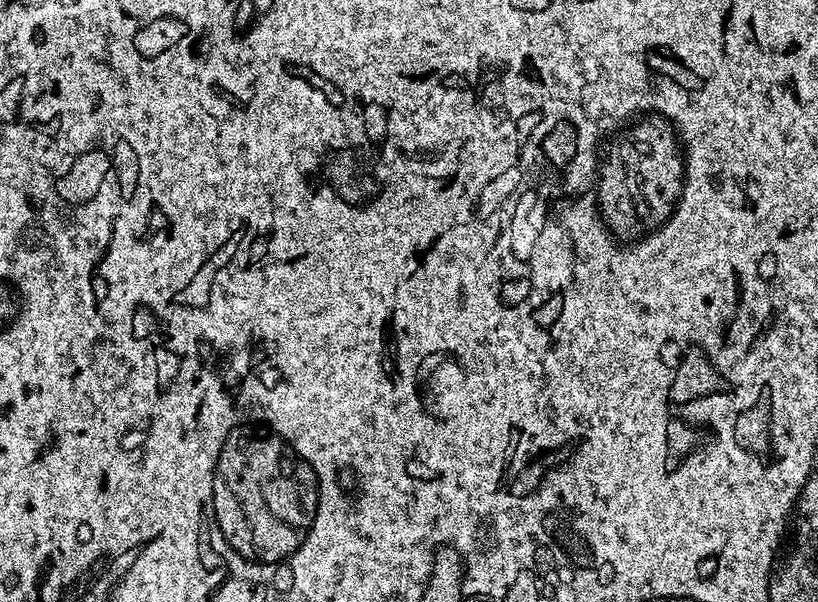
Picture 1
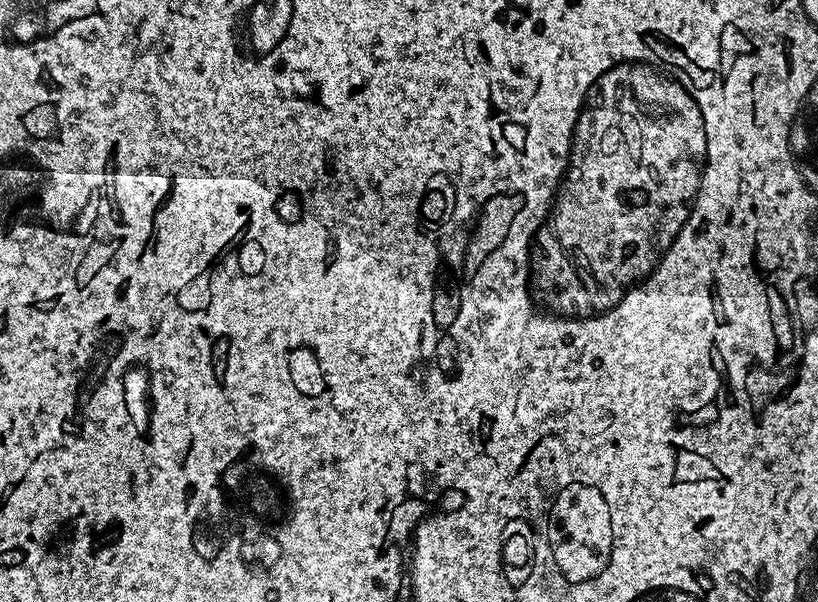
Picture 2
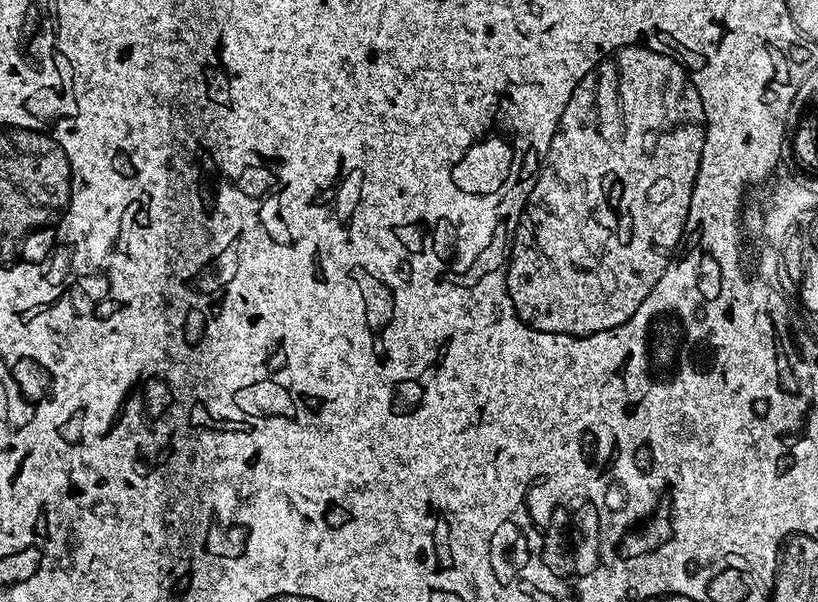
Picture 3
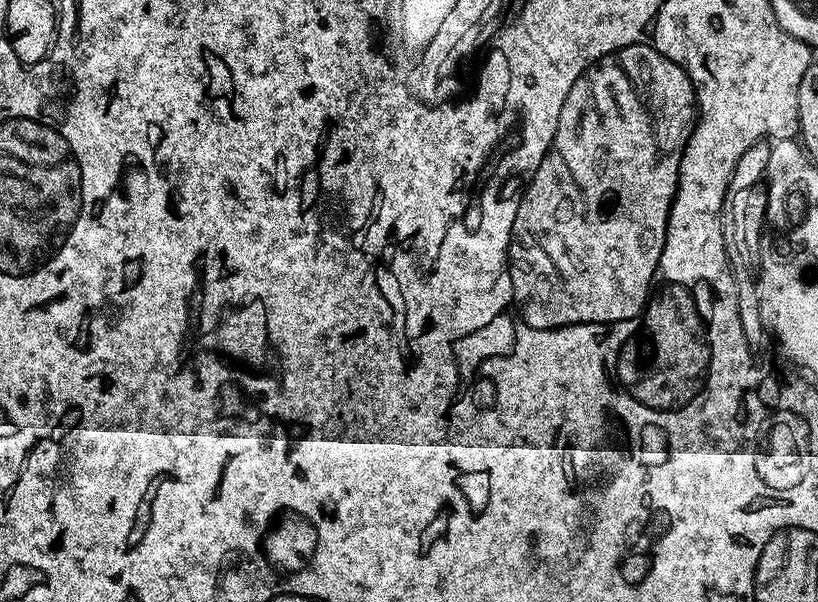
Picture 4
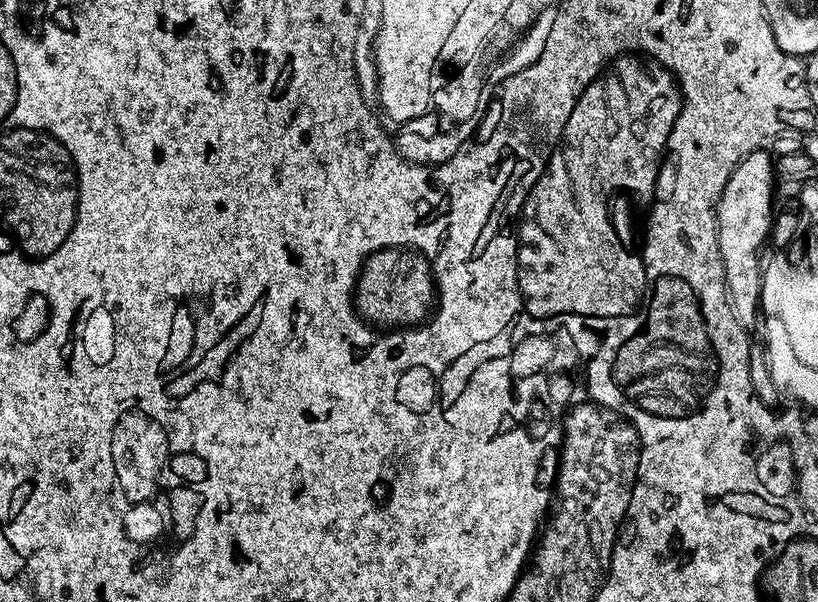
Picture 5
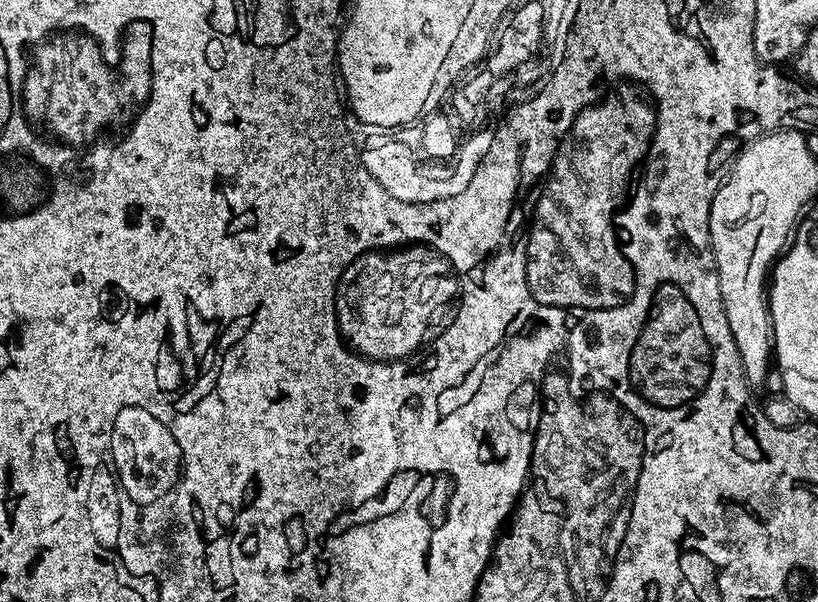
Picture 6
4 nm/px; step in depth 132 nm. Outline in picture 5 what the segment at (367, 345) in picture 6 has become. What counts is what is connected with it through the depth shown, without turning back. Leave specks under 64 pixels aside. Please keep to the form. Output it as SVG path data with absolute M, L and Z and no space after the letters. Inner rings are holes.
M381 248L379 252L372 253L362 265L354 289L354 307L361 317L371 318L377 325L388 324L380 326L416 326L429 319L437 292L432 265L421 253Z

